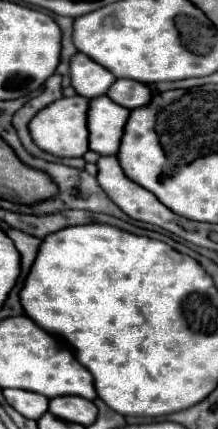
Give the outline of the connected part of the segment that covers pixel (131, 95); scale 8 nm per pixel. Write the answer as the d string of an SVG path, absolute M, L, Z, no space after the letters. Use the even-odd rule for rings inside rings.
M117 79L111 89L107 91L107 97L113 99L115 103L127 107L127 109L135 109L141 105L147 105L147 101L151 99L153 91L149 85L145 83L137 83L133 79Z

